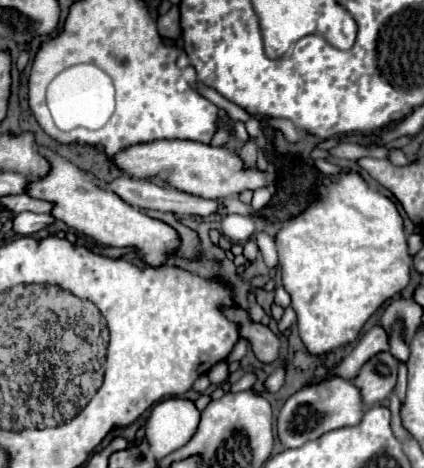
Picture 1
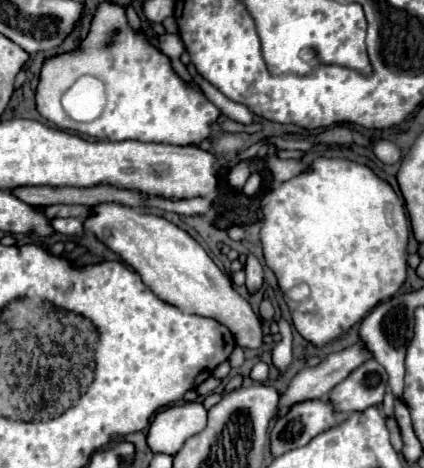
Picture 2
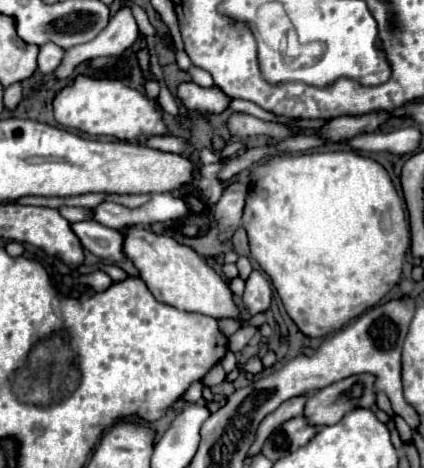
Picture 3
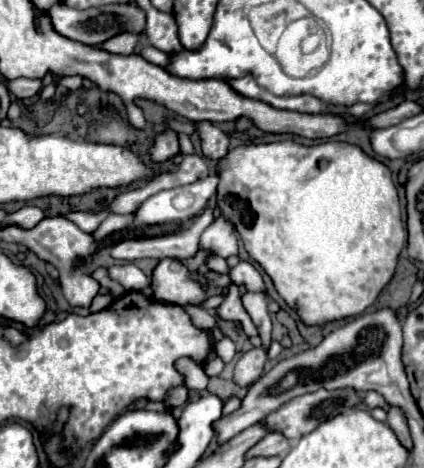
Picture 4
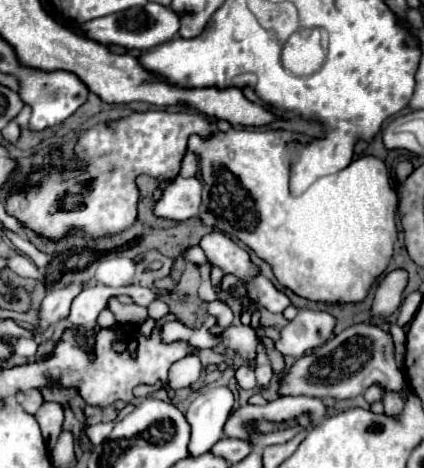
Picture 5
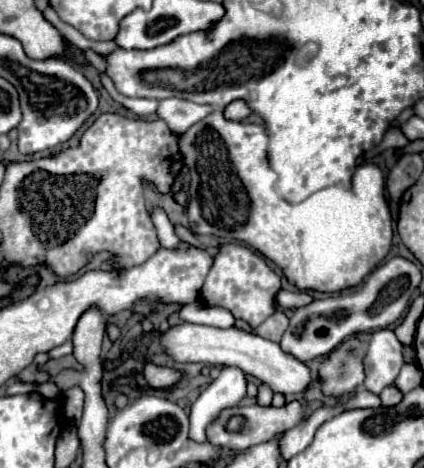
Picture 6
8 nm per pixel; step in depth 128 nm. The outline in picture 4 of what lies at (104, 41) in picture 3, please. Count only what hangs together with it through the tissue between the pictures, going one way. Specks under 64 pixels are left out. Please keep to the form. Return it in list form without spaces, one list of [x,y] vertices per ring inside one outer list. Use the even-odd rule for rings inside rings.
[[[124,32],[124,34],[118,34],[118,36],[110,38],[110,40],[106,40],[104,44],[98,44],[98,48],[104,48],[104,50],[108,50],[112,54],[132,54],[138,40],[140,38],[136,34]],[[2,78],[2,80],[6,82],[6,86],[12,92],[12,96],[18,98],[18,100],[32,98],[36,94],[36,90],[40,88],[40,80],[30,80],[30,78],[16,78],[16,80]]]

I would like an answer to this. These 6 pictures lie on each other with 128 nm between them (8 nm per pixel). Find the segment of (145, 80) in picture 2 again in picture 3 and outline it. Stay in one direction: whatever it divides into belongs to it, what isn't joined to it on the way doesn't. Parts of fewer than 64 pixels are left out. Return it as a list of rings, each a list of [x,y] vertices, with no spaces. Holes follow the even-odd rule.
[[[78,76],[74,84],[60,90],[54,98],[54,116],[66,128],[78,128],[88,134],[106,134],[120,140],[146,142],[150,134],[166,134],[160,106],[146,94],[116,80],[96,80],[92,76]]]

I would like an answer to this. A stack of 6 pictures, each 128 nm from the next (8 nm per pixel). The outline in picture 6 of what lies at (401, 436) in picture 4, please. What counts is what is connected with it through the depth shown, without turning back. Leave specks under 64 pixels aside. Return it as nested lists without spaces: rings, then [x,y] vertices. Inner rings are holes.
[[[388,386],[380,392],[380,400],[382,400],[382,406],[396,406],[402,400],[402,392],[396,386]]]

